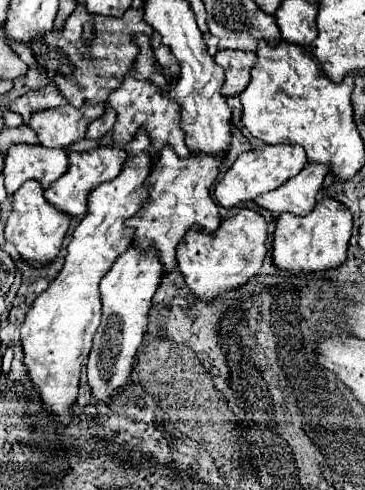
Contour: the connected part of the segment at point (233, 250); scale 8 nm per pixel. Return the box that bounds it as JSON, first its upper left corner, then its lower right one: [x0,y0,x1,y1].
[177,207,267,301]

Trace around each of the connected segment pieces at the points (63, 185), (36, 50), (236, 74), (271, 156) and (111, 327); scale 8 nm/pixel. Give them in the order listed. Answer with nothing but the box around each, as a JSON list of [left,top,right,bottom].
[[45,147,127,217],[33,3,179,107],[215,49,255,95],[215,145,307,207],[87,243,163,401]]

